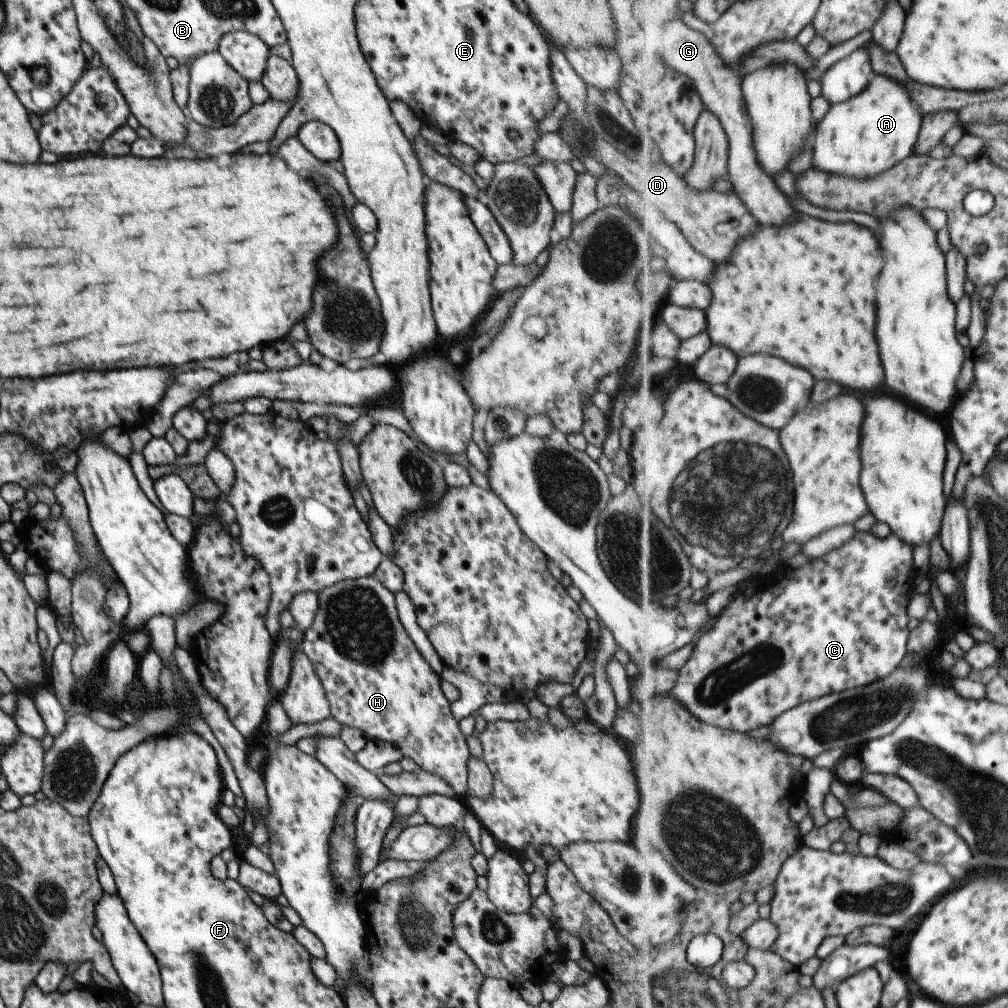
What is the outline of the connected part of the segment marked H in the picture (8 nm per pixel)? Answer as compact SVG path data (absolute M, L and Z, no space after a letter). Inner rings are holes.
M371 576L360 577L357 579L345 579L341 582L337 582L332 586L327 586L317 593L318 606L313 623L303 633L299 649L307 660L311 662L313 670L321 682L321 688L323 688L325 700L329 706L330 716L339 723L339 725L357 728L361 730L366 741L385 742L391 746L397 748L401 758L411 759L420 769L420 771L427 772L427 774L433 774L433 776L439 776L439 780L443 780L445 784L453 792L455 792L458 798L462 798L466 795L467 791L467 776L466 765L469 750L466 746L463 734L458 728L458 722L453 718L449 707L450 702L443 696L440 689L440 678L437 674L433 674L433 670L429 668L429 664L425 662L425 658L417 652L417 648L413 646L413 642L409 639L409 636L405 633L403 626L399 623L397 612L395 610L394 595L385 586L382 586L377 580L373 580Z

